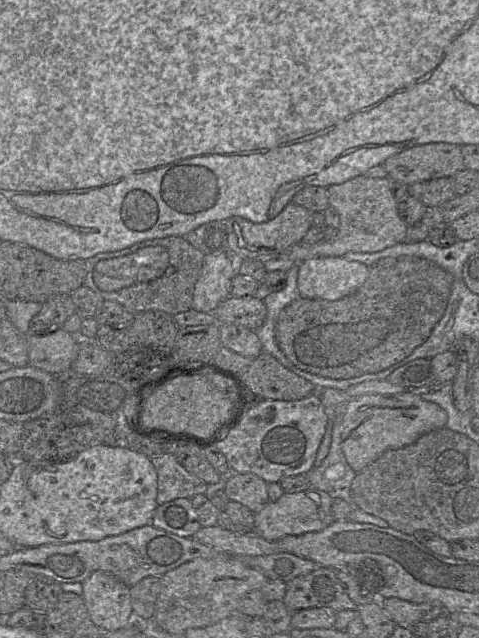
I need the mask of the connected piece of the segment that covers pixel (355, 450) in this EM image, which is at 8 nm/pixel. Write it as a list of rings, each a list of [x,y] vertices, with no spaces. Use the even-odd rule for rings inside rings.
[[[418,394],[363,395],[347,404],[342,420],[341,448],[349,466],[359,473],[386,451],[408,446],[425,433],[445,427],[447,420],[447,412],[442,407]]]

